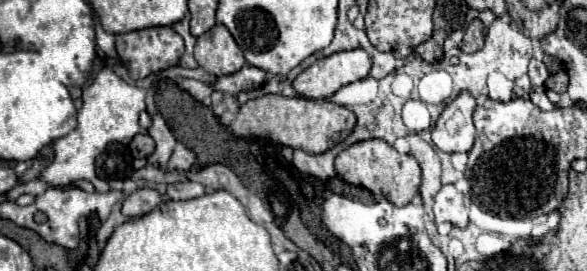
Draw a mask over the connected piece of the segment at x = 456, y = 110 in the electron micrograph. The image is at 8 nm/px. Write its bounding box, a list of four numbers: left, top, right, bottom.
[432,92,476,154]

